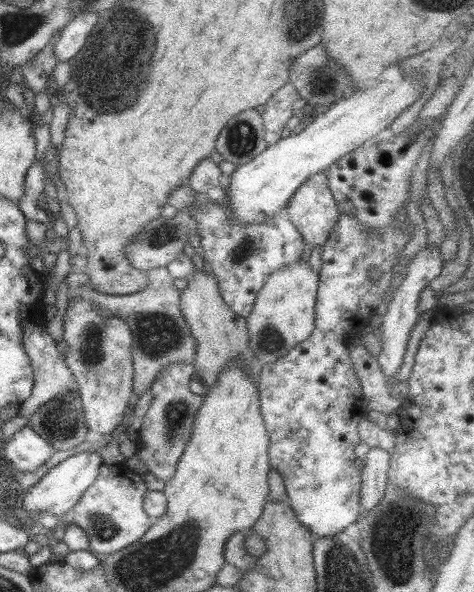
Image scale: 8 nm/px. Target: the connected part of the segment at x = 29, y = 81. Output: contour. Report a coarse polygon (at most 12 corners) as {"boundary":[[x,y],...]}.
{"boundary":[[55,40],[21,66],[26,86],[35,94],[59,62]]}

